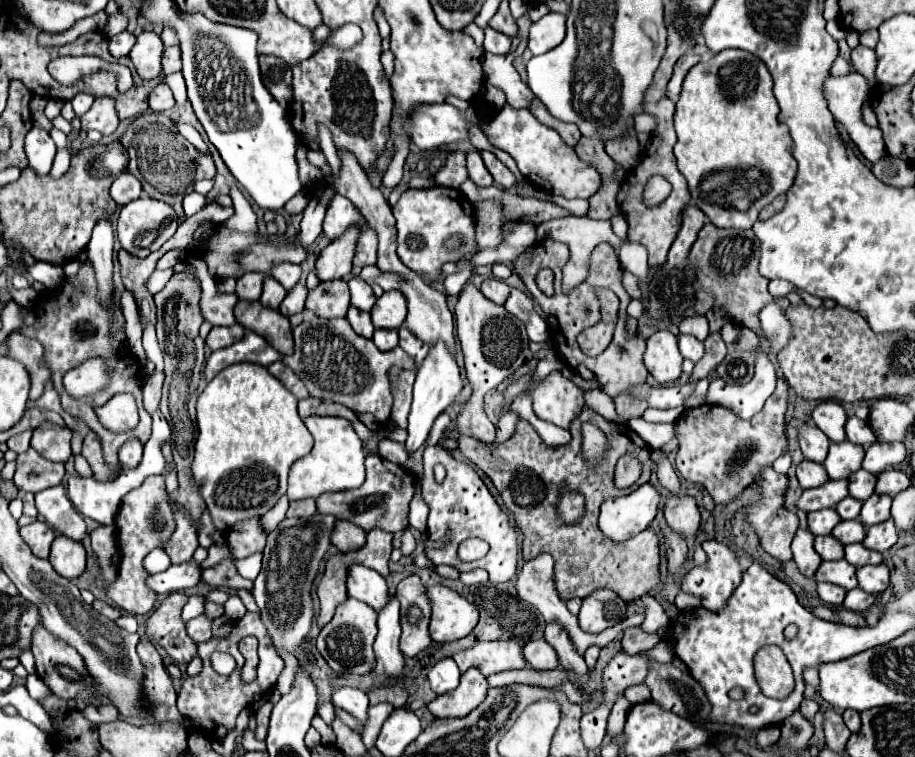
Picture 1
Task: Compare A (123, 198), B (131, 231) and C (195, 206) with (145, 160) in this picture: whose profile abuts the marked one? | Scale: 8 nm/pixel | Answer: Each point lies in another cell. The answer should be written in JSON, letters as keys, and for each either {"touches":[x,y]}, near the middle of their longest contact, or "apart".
{"A":{"touches":[137,179]},"B":{"touches":[163,201]},"C":{"touches":[182,202]}}

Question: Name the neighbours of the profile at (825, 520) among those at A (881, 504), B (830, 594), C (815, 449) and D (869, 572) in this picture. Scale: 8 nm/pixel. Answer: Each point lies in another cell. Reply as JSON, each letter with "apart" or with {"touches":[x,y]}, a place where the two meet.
{"A":"apart","B":"apart","C":"apart","D":"apart"}

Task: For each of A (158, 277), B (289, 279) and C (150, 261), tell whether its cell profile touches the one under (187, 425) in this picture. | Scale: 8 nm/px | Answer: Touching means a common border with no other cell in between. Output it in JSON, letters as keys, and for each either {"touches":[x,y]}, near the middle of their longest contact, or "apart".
{"A":{"touches":[164,285]},"B":"apart","C":{"touches":[155,308]}}

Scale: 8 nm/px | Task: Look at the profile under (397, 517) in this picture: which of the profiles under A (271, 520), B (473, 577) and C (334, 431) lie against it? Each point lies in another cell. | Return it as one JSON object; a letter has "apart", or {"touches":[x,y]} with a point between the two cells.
{"A":{"touches":[287,508]},"B":"apart","C":{"touches":[337,491]}}

